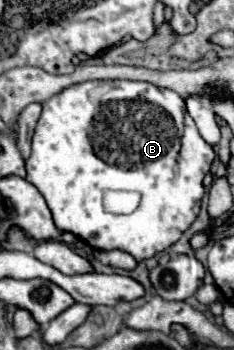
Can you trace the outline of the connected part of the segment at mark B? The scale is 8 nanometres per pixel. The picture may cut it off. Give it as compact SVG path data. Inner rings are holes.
M84 81L84 83L72 85L72 87L56 93L54 97L50 97L48 101L42 103L42 115L36 123L36 131L34 131L34 137L32 137L32 155L26 161L26 171L28 171L26 179L46 199L46 205L52 211L54 223L58 225L60 231L74 233L78 239L82 239L84 243L88 243L90 247L94 247L98 251L120 249L120 251L130 253L138 261L144 261L144 259L154 257L156 253L168 249L170 245L174 245L182 237L182 233L194 223L194 219L198 217L198 211L200 211L200 201L204 197L202 179L210 171L210 165L212 165L214 157L216 157L214 149L200 137L192 117L186 113L184 99L178 93L174 93L170 89L160 89L152 83L142 83L142 81ZM104 191L134 191L134 193L140 193L142 195L142 205L134 215L106 215L104 207L102 207L102 193Z

